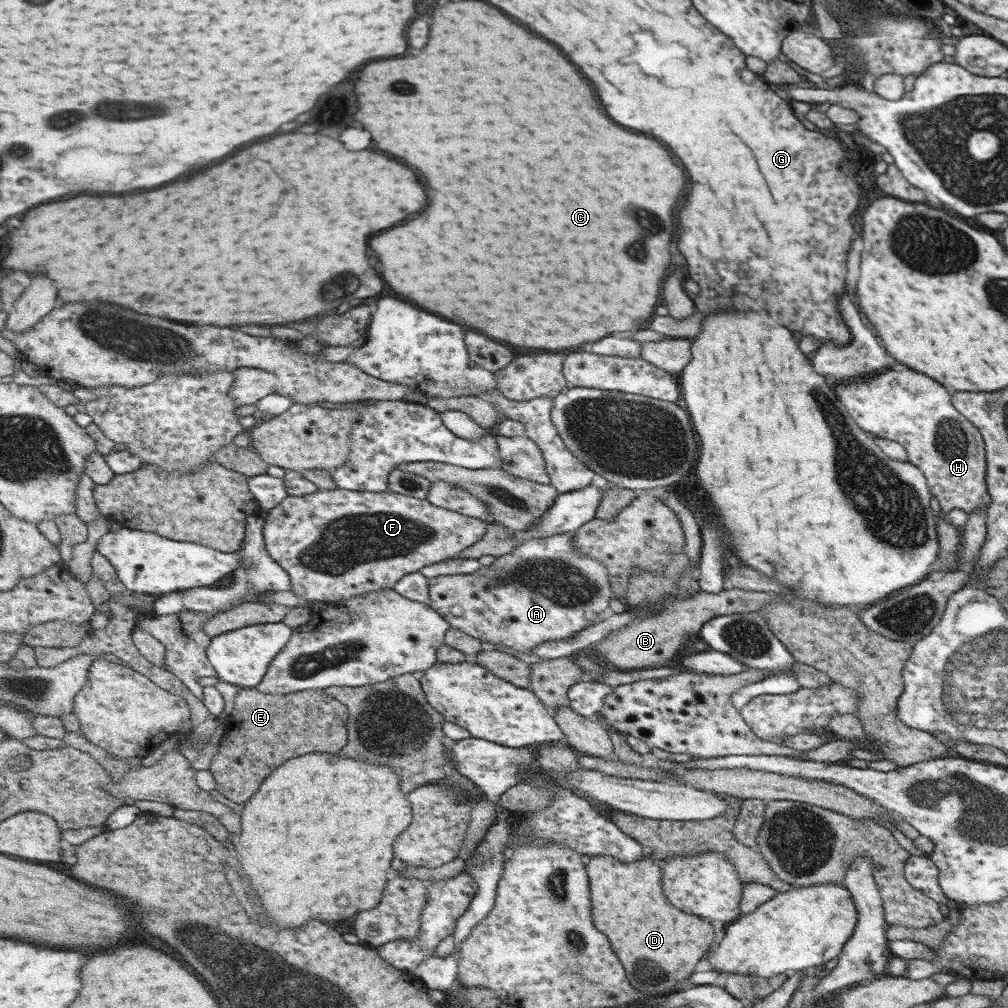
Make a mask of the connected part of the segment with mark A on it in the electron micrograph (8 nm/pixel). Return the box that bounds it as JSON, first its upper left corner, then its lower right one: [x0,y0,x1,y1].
[428,532,613,654]

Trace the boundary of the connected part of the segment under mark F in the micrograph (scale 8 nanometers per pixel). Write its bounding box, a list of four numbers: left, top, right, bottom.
[264,488,487,606]

